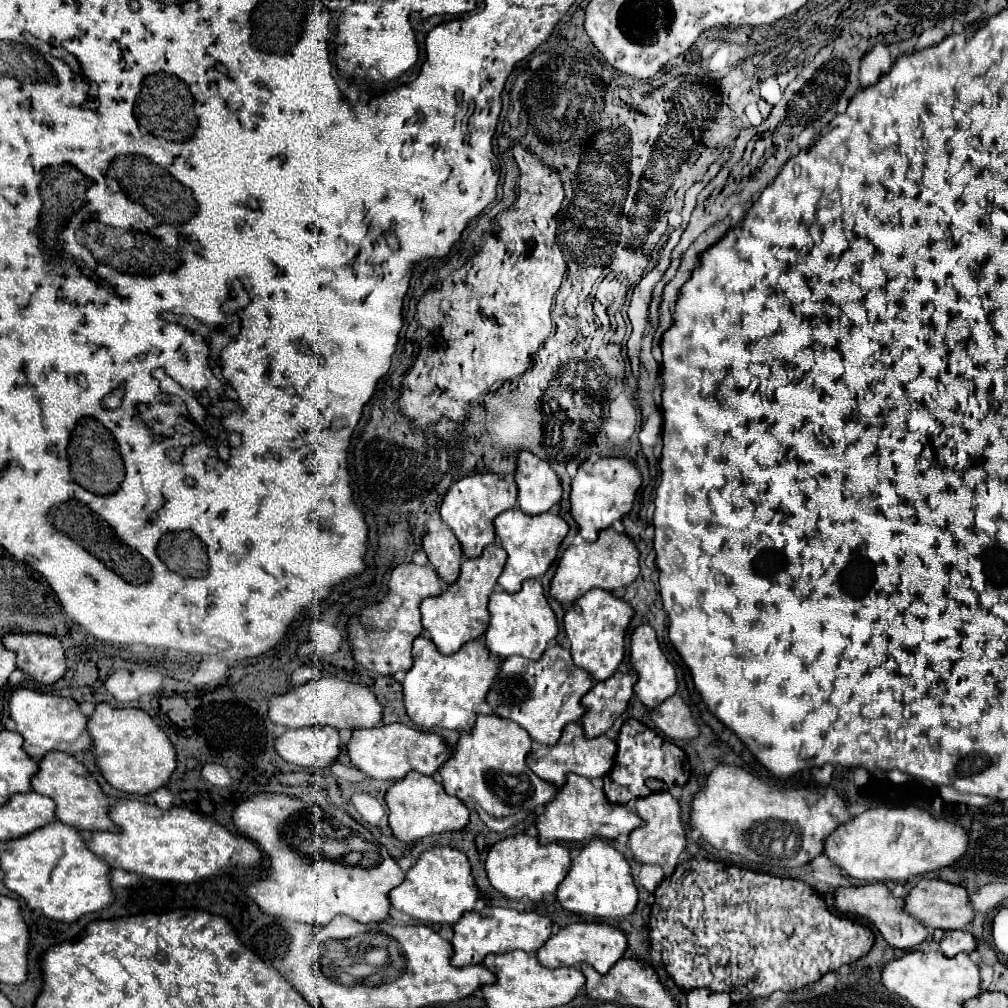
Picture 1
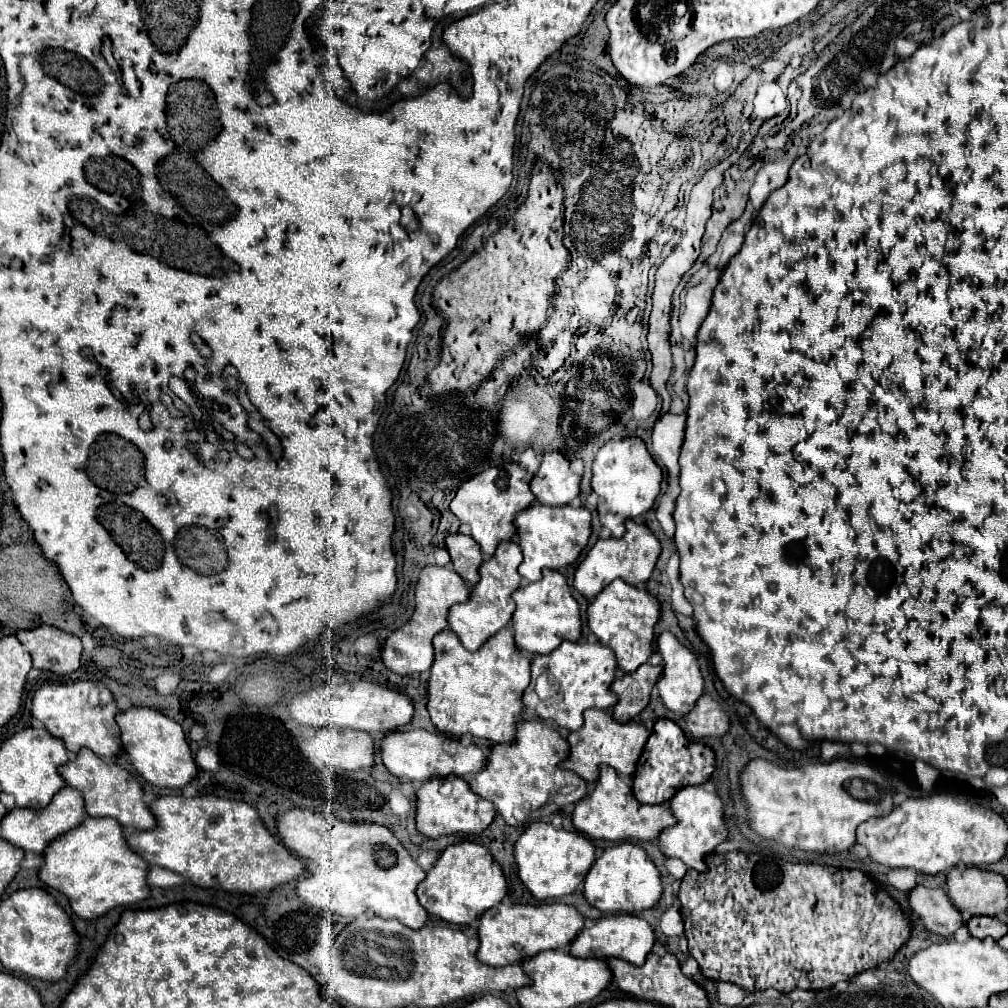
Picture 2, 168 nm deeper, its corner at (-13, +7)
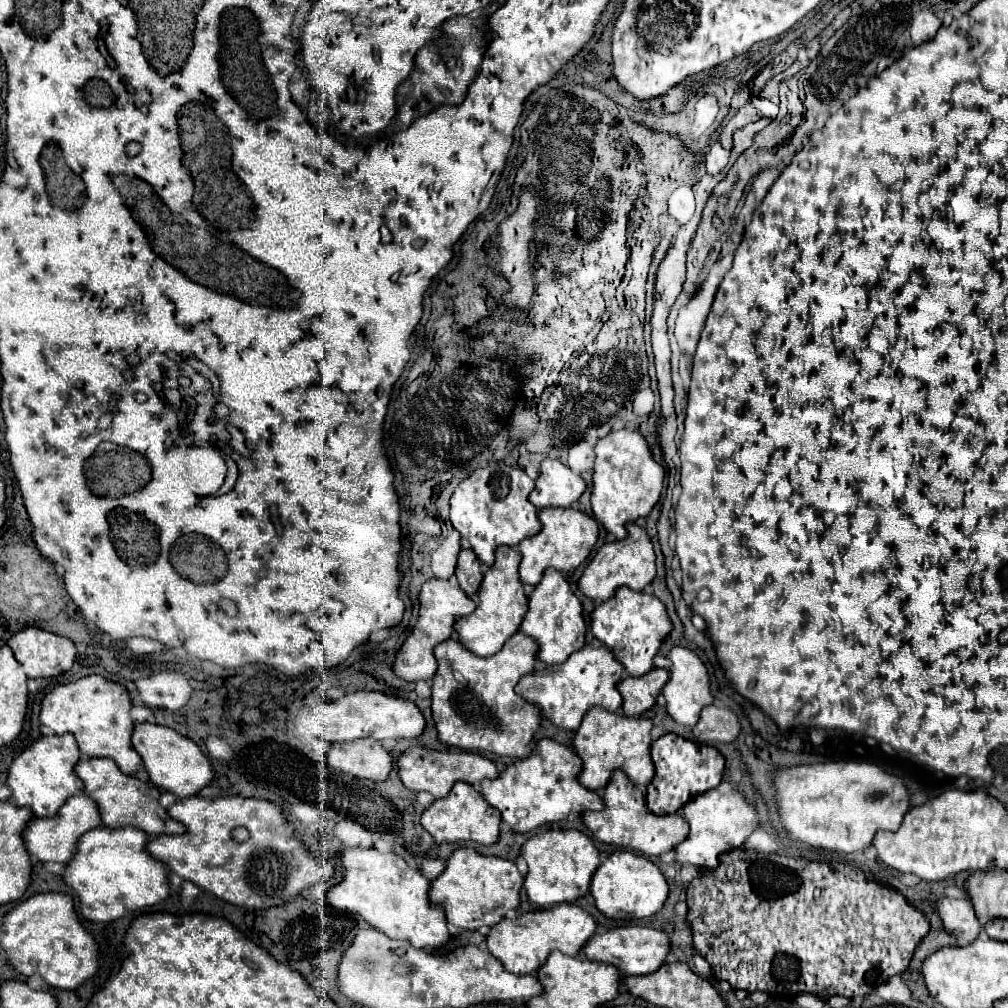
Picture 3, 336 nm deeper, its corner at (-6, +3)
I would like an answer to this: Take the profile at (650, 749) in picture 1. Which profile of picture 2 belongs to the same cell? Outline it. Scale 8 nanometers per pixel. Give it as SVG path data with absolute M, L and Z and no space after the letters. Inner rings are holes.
M659 719L637 763L633 793L639 803L667 803L679 789L687 785L703 785L715 771L715 753L709 745L695 743L685 737L681 727L669 719Z

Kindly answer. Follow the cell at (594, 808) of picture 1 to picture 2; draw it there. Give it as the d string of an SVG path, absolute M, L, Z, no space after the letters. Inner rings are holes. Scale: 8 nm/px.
M601 767L601 777L599 777L595 789L575 805L573 823L581 833L589 835L591 839L653 841L659 837L661 831L677 825L677 817L671 815L671 809L667 805L637 803L637 799L633 795L633 787L629 783L625 783L617 775L617 771L613 771L613 767Z

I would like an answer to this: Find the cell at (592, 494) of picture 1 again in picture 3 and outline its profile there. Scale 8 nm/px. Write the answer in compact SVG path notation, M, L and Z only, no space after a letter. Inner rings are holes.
M612 431L596 443L596 463L592 475L592 511L594 517L604 525L616 539L626 537L624 525L646 517L658 503L664 487L664 469L652 459L652 453L638 431Z

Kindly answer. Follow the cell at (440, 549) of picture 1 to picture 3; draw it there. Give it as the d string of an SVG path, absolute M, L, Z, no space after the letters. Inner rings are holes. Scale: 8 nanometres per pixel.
M464 547L458 555L458 565L454 571L460 587L466 591L466 595L474 595L480 587L482 581L482 569L480 569L480 561L474 555L474 551L470 547Z

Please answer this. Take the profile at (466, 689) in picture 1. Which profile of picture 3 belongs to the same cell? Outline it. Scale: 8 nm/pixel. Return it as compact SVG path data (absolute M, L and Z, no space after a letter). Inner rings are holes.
M514 633L504 647L492 657L478 657L462 647L456 639L446 639L434 647L434 657L438 661L438 671L432 677L432 717L436 721L438 739L442 743L460 747L464 751L488 751L504 757L526 757L530 755L530 741L540 725L540 709L526 703L520 695L514 693L516 683L524 673L534 669L536 661L536 643L524 635Z

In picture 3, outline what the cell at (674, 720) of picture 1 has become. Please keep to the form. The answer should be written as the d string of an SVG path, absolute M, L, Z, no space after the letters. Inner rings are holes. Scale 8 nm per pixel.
M706 705L700 713L698 723L692 727L692 737L698 743L728 743L734 741L740 733L738 717L716 705Z

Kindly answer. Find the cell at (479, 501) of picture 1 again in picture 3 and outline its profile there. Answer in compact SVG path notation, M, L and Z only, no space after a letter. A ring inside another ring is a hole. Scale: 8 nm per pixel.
M490 463L488 467L476 469L468 479L464 479L456 487L450 499L450 521L454 529L458 529L464 539L468 539L472 551L476 553L476 557L484 567L490 567L494 563L494 549L498 545L518 545L522 539L540 531L540 523L536 517L538 509L528 501L532 489L534 489L534 481L522 469L510 467L506 463Z

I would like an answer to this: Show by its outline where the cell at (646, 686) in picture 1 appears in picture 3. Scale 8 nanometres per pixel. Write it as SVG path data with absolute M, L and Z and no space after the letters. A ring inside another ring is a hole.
M672 647L666 657L672 661L668 669L668 683L662 689L662 695L666 697L666 711L674 721L692 727L698 721L700 709L706 707L706 703L714 701L710 693L710 681L708 681L706 667L690 649L684 649L684 647Z

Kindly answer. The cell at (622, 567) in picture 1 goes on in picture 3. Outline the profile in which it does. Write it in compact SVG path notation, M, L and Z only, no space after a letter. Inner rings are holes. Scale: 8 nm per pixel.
M628 523L626 531L628 531L626 539L604 543L598 549L598 553L594 555L594 559L588 563L588 567L584 569L582 577L578 579L578 589L586 597L590 597L594 601L606 601L622 585L642 591L644 585L648 585L656 577L656 565L654 565L656 555L654 555L652 541L650 541L646 529L642 529L636 523Z

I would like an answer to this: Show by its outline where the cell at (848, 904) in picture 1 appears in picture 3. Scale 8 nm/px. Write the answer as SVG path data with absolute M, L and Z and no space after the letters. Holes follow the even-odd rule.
M944 897L936 903L936 911L942 919L944 931L962 943L972 943L982 931L982 925L978 923L974 909L966 899Z

